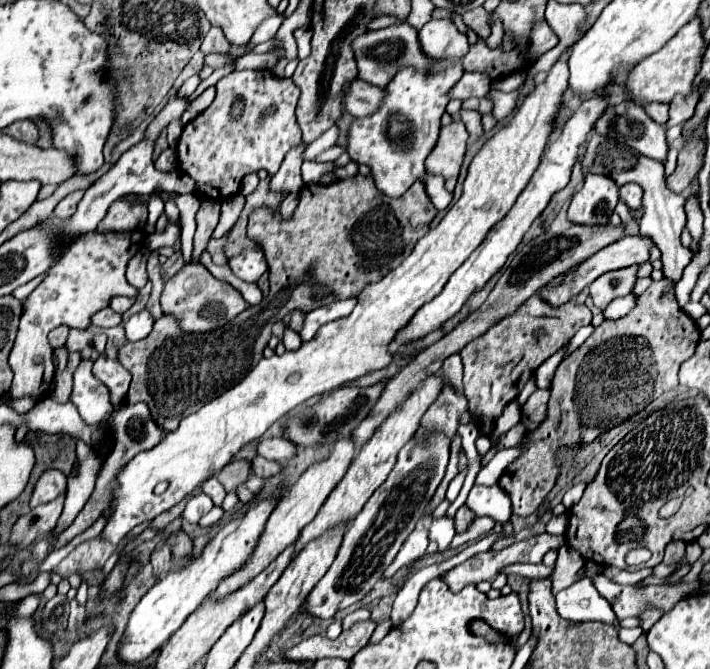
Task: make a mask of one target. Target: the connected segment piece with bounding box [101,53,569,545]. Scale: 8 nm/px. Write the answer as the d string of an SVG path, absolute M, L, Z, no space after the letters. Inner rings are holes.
M561 53L549 69L547 79L535 85L535 89L513 111L507 125L503 125L479 149L471 161L461 199L449 207L447 215L435 229L417 241L413 253L395 271L365 287L349 317L323 325L317 335L309 343L303 343L297 351L285 351L281 357L273 355L269 359L261 359L243 381L225 391L219 399L203 405L197 413L185 417L177 431L161 439L161 443L151 451L139 453L133 459L135 463L131 461L123 467L117 475L119 489L115 491L115 511L101 533L103 539L117 545L133 527L171 509L203 481L215 477L243 445L257 441L275 421L303 401L375 369L387 367L391 363L387 347L395 339L397 331L411 321L421 305L439 295L457 267L481 245L489 229L503 219L503 215L511 209L511 203L515 203L519 193L525 189L541 161L549 135L555 129L553 123L561 111L567 85L567 53ZM161 481L169 481L169 489L163 495L155 495L153 487Z

